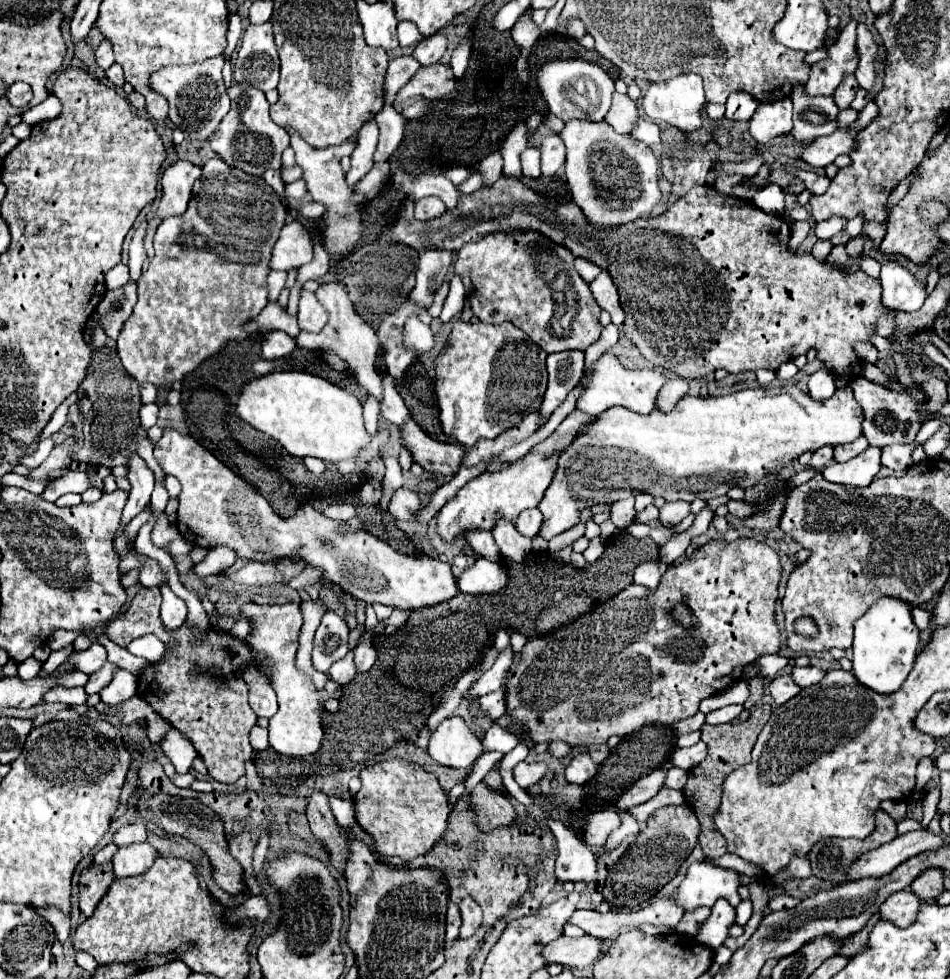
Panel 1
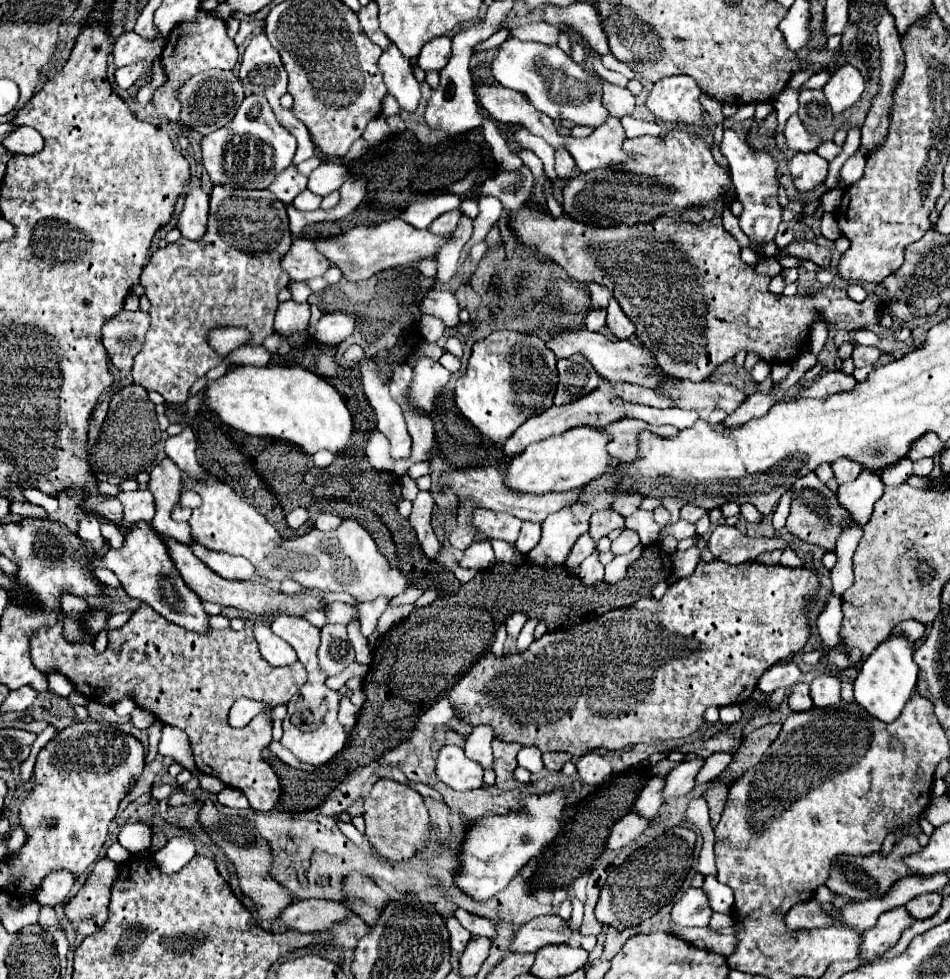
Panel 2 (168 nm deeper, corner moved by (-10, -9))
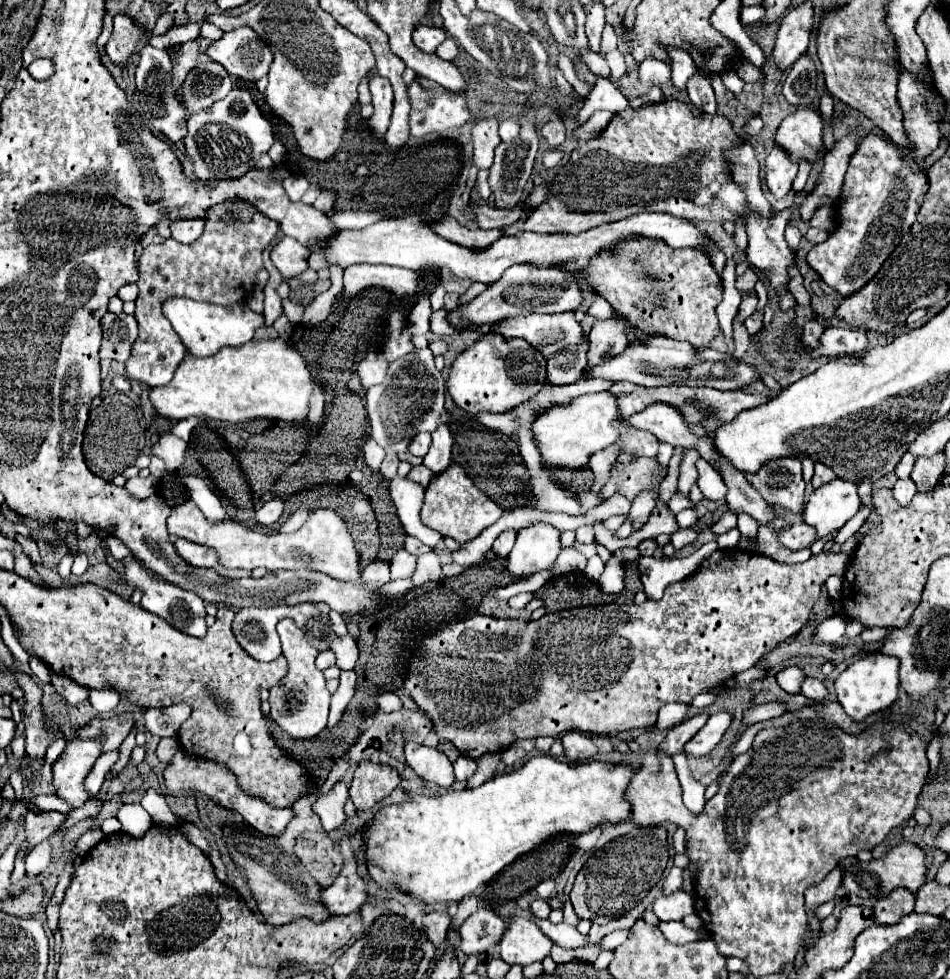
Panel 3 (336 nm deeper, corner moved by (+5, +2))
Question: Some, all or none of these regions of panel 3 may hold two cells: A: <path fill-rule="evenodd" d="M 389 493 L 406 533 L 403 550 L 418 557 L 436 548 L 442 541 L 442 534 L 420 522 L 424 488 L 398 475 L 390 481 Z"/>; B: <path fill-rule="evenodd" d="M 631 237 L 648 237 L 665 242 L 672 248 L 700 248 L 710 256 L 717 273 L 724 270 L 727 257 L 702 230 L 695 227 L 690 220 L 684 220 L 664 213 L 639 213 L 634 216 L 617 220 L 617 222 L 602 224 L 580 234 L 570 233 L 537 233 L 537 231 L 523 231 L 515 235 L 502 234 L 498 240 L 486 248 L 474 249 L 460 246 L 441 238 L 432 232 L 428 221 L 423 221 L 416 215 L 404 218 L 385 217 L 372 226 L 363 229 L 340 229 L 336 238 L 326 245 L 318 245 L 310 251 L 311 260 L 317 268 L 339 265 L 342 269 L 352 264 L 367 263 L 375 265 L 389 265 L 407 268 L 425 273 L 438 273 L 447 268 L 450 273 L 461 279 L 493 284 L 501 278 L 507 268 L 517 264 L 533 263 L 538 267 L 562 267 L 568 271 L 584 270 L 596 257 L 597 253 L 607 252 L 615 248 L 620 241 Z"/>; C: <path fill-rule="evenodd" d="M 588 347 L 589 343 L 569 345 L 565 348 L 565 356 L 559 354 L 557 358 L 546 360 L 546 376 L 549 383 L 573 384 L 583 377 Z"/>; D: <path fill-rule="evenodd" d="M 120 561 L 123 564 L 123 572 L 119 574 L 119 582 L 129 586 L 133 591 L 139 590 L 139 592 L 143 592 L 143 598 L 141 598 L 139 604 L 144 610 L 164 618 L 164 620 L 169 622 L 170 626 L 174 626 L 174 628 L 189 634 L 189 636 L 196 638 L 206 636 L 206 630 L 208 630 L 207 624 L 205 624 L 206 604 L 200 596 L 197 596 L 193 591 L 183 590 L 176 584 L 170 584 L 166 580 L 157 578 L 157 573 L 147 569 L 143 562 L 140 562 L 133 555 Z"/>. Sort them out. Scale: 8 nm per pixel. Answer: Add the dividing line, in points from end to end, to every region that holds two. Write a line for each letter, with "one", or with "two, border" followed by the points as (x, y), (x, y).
A: two, border (406, 535), (410, 534), (418, 537), (432, 549)
B: one
C: one
D: one

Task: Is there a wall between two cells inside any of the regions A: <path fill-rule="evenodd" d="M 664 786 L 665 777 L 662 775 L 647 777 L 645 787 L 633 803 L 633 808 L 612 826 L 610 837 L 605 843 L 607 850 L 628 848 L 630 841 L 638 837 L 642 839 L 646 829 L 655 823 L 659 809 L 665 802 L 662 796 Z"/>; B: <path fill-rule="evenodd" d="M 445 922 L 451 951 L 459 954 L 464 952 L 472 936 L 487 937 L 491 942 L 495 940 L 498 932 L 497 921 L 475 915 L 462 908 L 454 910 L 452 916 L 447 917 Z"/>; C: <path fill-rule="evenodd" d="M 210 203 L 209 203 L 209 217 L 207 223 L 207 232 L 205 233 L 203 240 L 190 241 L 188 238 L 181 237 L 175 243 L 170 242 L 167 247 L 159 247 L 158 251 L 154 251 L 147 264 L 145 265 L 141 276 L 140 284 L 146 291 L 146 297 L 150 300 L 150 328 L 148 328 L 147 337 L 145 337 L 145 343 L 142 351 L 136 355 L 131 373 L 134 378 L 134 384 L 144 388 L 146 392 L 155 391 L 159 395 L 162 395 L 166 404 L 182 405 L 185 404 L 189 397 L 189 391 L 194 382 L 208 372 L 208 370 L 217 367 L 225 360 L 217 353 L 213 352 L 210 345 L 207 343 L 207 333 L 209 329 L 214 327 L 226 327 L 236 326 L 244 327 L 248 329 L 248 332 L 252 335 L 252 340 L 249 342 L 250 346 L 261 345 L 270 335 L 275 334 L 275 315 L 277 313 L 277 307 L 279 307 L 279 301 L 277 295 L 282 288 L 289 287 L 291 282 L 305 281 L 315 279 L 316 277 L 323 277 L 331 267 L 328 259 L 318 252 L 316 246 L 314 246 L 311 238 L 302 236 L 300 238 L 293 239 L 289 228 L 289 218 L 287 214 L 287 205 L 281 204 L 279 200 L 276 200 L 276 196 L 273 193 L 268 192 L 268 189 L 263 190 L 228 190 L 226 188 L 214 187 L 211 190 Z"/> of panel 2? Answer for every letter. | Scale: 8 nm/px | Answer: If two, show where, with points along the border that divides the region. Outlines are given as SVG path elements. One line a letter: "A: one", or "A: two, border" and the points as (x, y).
A: two, border (632, 809), (647, 817), (655, 818)
B: two, border (453, 914), (462, 925), (473, 935)
C: two, border (293, 239), (287, 251), (280, 259), (281, 268), (291, 281)

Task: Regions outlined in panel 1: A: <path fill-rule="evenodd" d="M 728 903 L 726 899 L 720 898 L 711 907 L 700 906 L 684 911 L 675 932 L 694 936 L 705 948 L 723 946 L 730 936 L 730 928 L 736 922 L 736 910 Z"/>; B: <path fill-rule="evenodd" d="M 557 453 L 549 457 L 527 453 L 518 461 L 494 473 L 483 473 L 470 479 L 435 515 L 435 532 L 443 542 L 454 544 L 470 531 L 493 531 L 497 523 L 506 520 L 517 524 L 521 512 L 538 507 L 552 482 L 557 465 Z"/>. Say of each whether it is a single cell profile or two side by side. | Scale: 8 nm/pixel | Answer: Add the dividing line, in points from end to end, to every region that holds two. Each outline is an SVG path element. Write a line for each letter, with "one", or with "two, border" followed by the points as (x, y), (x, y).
A: two, border (709, 907), (709, 913), (697, 926), (694, 935)
B: one

